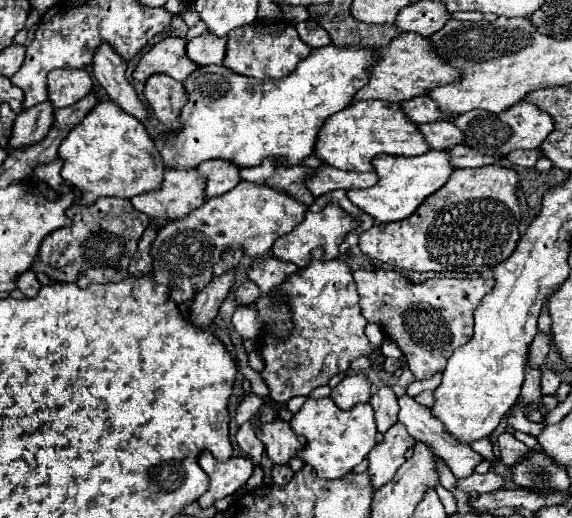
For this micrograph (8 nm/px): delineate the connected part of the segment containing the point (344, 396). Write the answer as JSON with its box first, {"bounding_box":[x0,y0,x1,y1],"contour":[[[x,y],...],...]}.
{"bounding_box":[333,374,371,410],"contour":[[[347,374],[333,390],[333,402],[341,410],[349,410],[359,402],[367,402],[371,398],[371,382],[363,374]]]}

